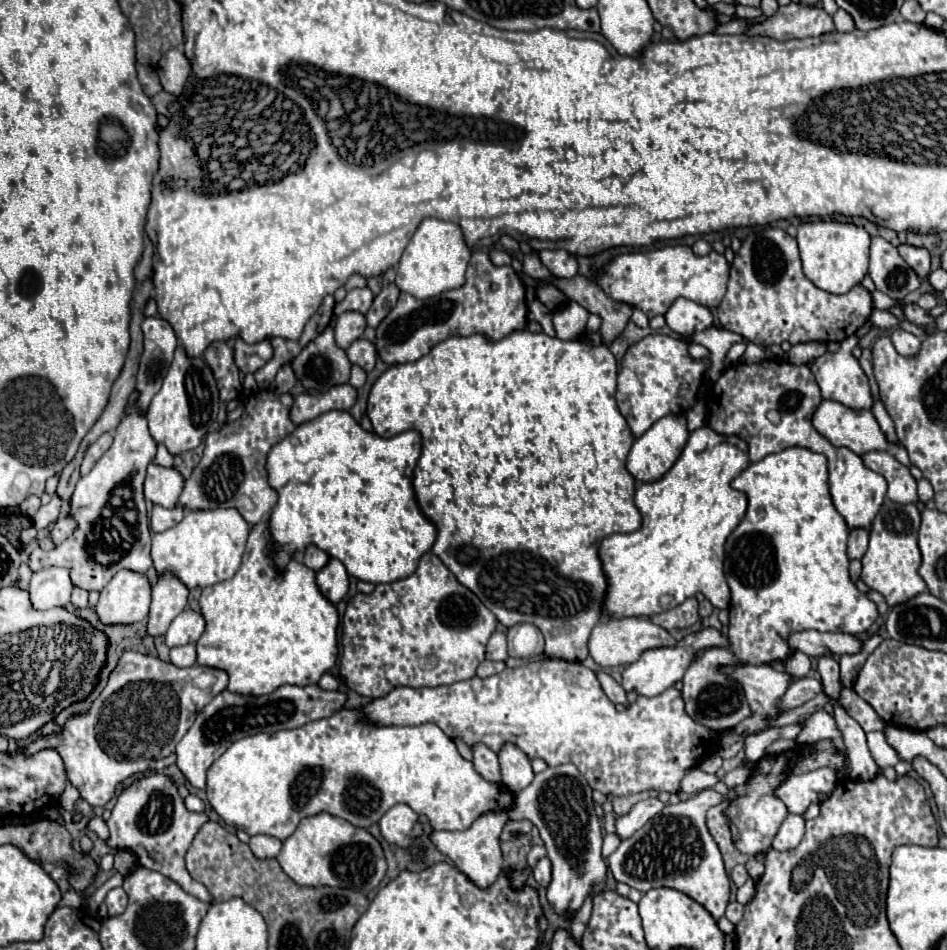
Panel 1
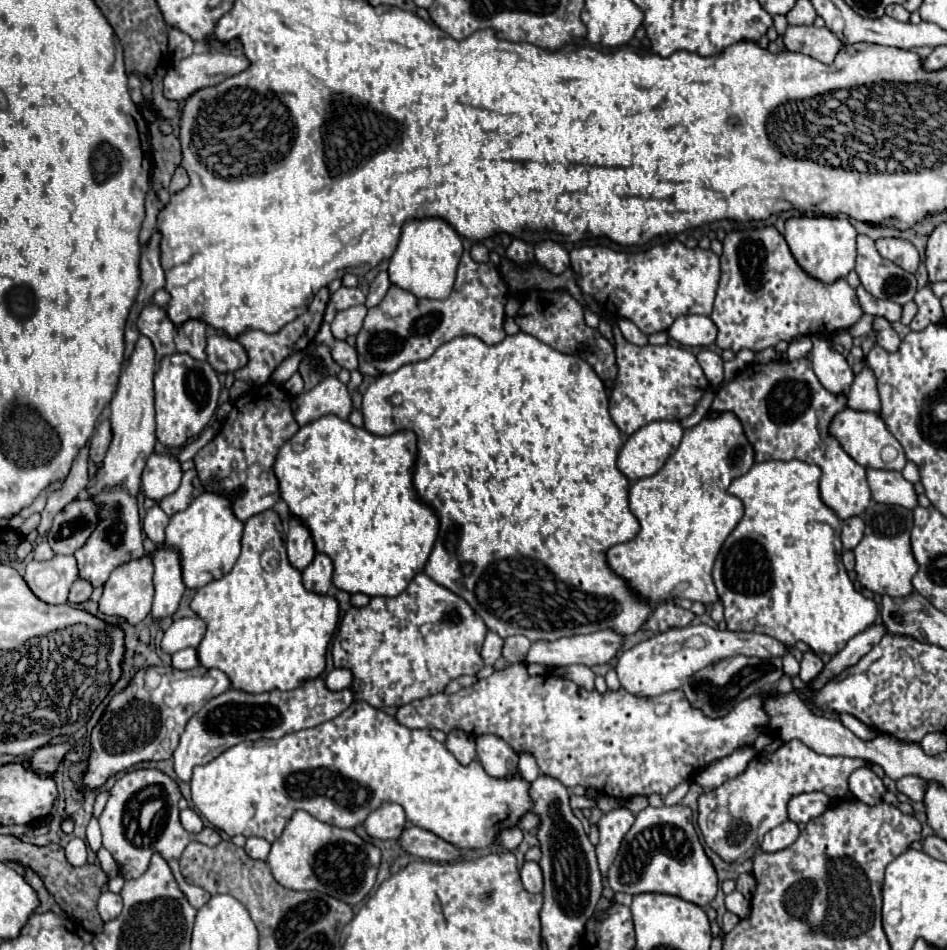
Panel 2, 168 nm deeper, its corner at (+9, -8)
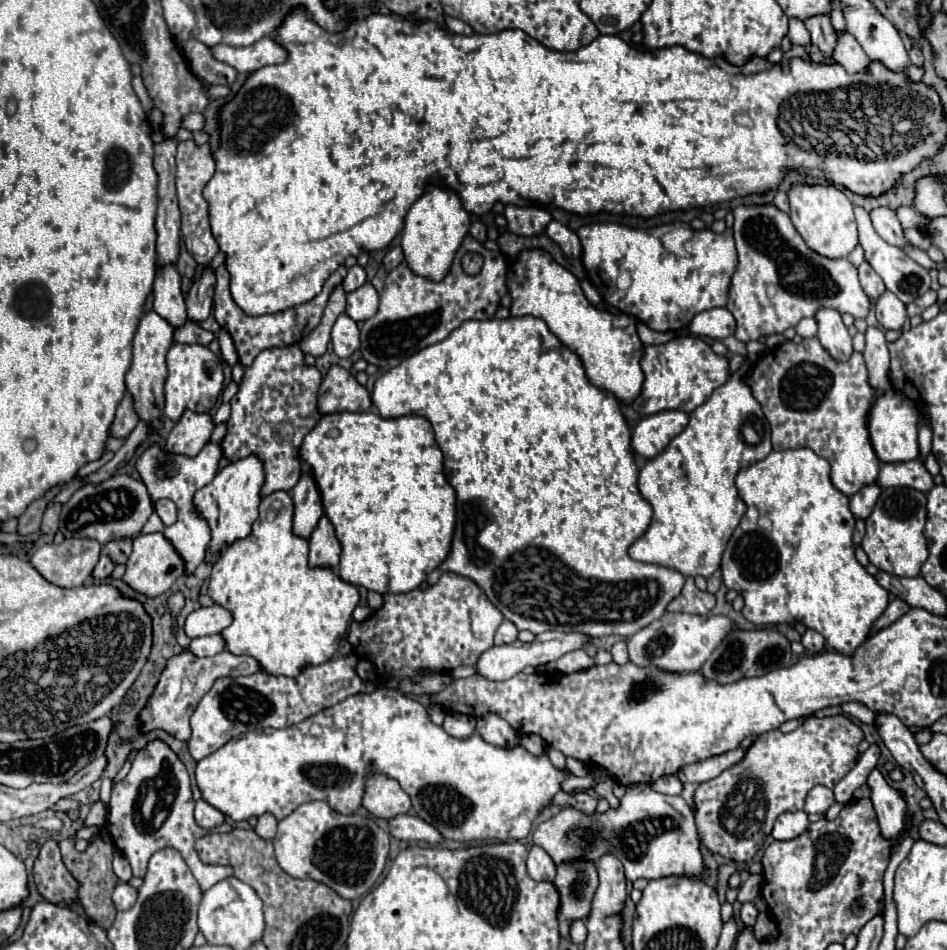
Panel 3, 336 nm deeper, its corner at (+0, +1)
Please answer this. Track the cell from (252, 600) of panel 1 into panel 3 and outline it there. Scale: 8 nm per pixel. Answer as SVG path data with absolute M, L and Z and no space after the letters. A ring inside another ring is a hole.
M276 491L264 497L260 503L260 517L256 519L252 533L246 539L232 543L214 561L208 585L210 599L232 613L232 623L222 631L226 651L254 657L262 671L284 677L300 675L306 665L326 663L338 651L338 643L352 621L352 611L360 601L358 589L344 583L332 569L308 567L308 541L292 533L292 515L294 507L288 493Z

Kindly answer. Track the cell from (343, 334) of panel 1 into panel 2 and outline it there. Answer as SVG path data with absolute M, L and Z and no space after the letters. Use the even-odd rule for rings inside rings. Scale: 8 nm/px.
M359 304L355 308L347 308L343 312L337 312L335 320L331 322L331 332L335 338L345 340L347 336L353 336L359 332L359 328L363 326L363 318L367 314L367 306Z

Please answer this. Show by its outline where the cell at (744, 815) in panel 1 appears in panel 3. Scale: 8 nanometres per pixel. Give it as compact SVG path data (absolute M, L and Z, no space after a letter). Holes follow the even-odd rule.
M834 715L834 717L808 717L796 731L792 733L780 733L778 729L768 731L760 735L752 747L746 751L746 757L734 765L732 769L724 771L712 781L702 783L696 793L696 825L698 825L698 835L702 843L732 861L738 863L748 863L756 855L756 851L764 845L764 839L772 833L774 821L786 813L786 811L800 811L804 807L806 793L814 785L826 785L834 789L834 785L846 777L846 773L856 765L860 753L858 753L858 743L864 739L864 733L858 725L854 725L850 719L844 715Z

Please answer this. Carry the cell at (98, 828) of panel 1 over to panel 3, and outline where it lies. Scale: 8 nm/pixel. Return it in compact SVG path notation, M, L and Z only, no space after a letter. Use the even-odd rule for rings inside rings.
M116 851L116 853L114 853L112 867L114 867L114 873L116 873L116 877L118 877L120 881L128 881L128 879L132 877L130 863L128 863L128 859L126 859L126 857L124 857L120 851Z

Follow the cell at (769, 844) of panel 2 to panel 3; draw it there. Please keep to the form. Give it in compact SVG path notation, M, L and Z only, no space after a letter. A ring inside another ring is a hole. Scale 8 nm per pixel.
M804 811L784 813L784 815L780 815L780 819L776 819L774 829L772 829L772 837L778 841L788 841L788 839L794 839L800 833L804 833L808 829L808 825L810 825L810 821Z

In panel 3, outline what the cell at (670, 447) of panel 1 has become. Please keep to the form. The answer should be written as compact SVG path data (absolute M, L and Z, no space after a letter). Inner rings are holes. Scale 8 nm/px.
M660 411L656 415L648 415L640 419L632 431L632 449L642 459L650 461L662 453L686 425L688 415L684 411Z

